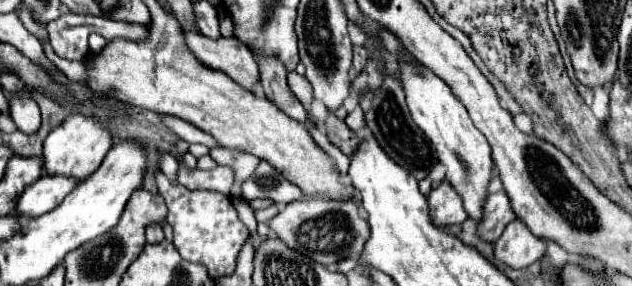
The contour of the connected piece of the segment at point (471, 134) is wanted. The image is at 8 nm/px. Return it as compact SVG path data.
M404 53L398 55L398 63L412 119L432 141L438 153L438 161L446 167L446 181L462 197L466 213L478 221L482 215L482 205L486 199L486 187L490 181L490 167L492 167L490 145L486 137L472 125L468 111L464 109L464 105L460 105L460 99L452 93L452 89L448 89L448 85L440 81L440 77L436 77L420 63L406 61Z

